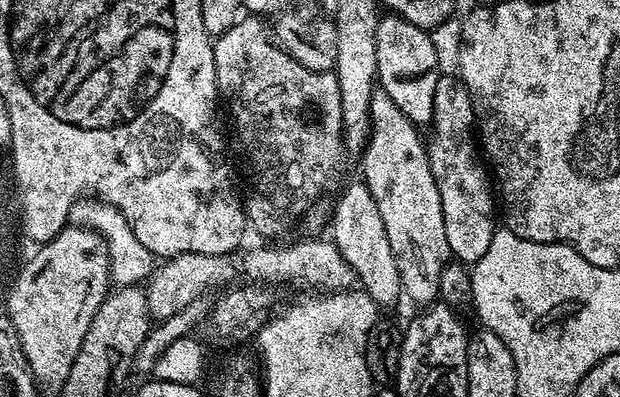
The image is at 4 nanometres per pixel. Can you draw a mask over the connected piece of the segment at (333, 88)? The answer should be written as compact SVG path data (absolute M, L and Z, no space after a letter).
M241 17L236 20L236 24L226 33L222 33L214 43L212 52L214 53L214 73L216 74L216 89L221 100L228 102L228 107L232 110L232 119L236 122L236 131L240 134L240 147L244 150L244 159L248 162L248 167L253 171L252 192L248 199L243 200L244 214L249 228L252 227L260 235L284 235L292 226L299 224L309 211L317 206L320 194L328 187L328 182L332 179L332 174L336 171L336 166L340 163L340 155L345 154L344 134L342 133L342 93L338 93L338 81L332 71L311 71L306 69L294 57L290 57L275 38L264 28L265 20L260 17Z

